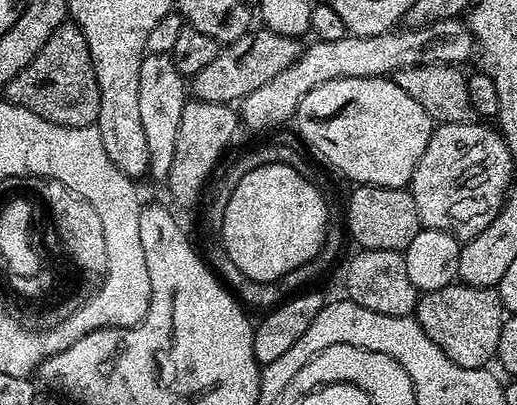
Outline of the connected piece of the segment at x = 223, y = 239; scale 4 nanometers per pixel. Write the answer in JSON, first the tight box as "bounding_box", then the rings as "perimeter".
{"bounding_box":[219,163,330,283],"perimeter":[[[271,163],[261,167],[252,167],[238,185],[234,185],[234,193],[230,193],[230,201],[226,201],[226,213],[219,231],[220,242],[223,243],[230,261],[246,273],[254,281],[275,283],[286,273],[298,269],[310,262],[323,249],[324,240],[330,234],[328,228],[329,200],[303,175],[285,163]]]}

